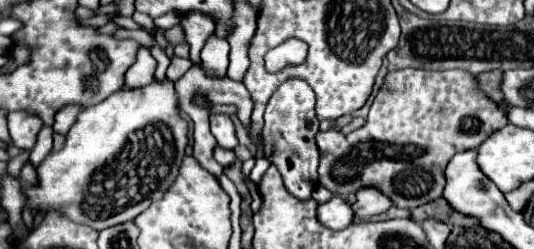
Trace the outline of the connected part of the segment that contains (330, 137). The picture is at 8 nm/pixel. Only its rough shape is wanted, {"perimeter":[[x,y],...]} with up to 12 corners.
{"perimeter":[[397,69],[363,127],[317,135],[319,185],[441,197],[509,123],[467,71]]}

